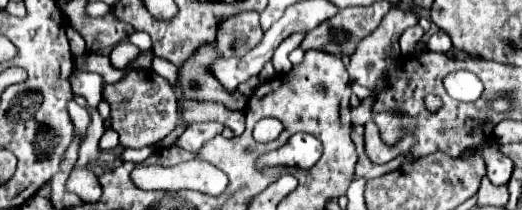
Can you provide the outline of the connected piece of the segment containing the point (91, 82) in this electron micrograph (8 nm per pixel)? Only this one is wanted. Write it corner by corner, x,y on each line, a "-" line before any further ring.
76,71
70,77
70,85
74,95
82,95
88,101
88,107
96,107
100,101
100,91
102,91
102,77
98,73
80,73

